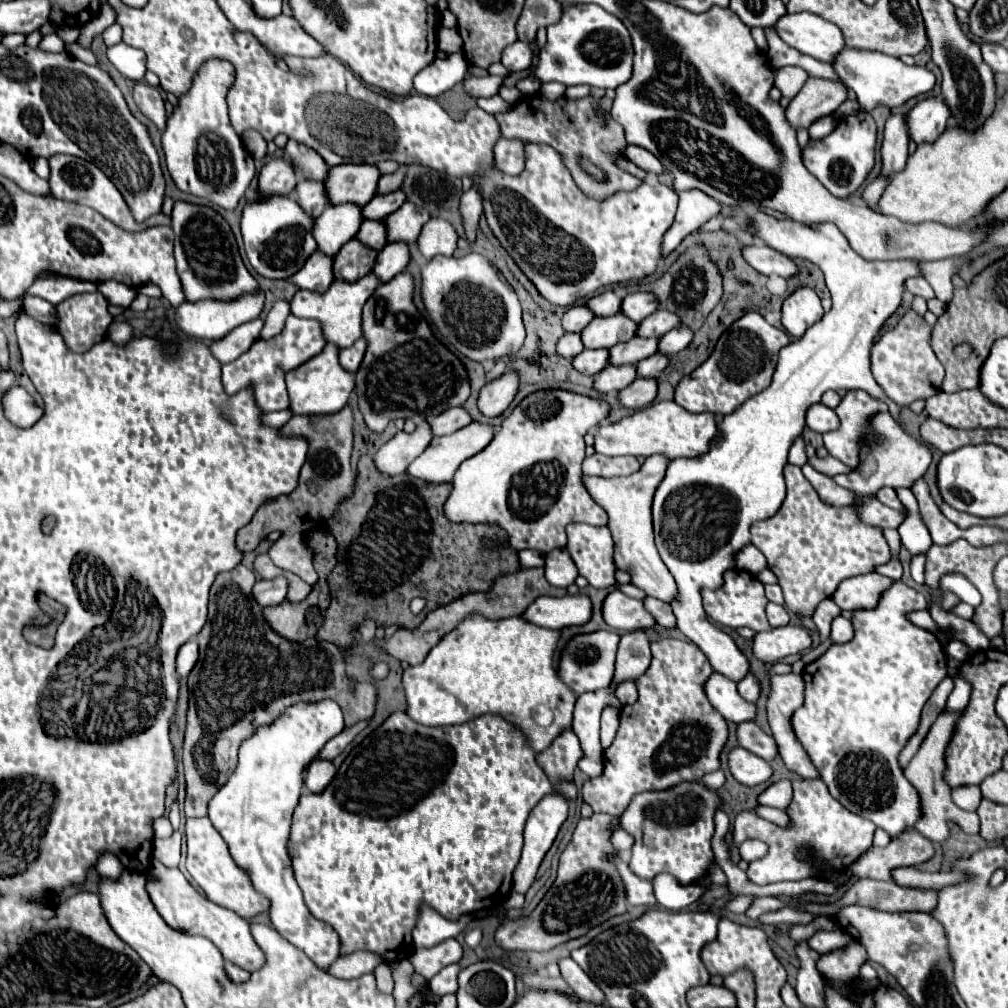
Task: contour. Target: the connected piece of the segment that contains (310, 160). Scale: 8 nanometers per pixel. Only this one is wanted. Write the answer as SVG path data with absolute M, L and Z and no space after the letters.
M295 140L287 142L285 156L287 156L287 160L291 160L291 164L295 164L295 168L299 168L299 172L307 180L323 180L327 176L327 164L323 162L323 158L315 150L311 150Z

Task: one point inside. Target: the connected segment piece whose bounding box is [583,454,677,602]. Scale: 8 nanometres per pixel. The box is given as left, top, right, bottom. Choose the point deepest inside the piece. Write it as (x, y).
(627, 501)

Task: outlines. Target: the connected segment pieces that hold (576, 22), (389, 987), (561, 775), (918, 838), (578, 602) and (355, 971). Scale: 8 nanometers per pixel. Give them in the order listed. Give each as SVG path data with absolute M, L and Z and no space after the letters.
M597 4L563 6L563 16L547 28L547 44L539 52L539 64L531 72L541 82L561 82L565 86L589 84L597 88L617 88L631 78L633 42L619 18Z
M377 968L375 970L375 976L377 976L377 988L379 988L379 992L383 992L383 994L393 994L393 978L391 978L391 972L387 970L387 968Z
M565 728L549 748L537 752L537 764L549 776L553 786L559 786L561 782L573 780L573 770L581 754L583 752L579 746L579 738L571 728Z
M915 830L891 838L887 848L869 848L849 868L855 878L875 878L893 882L891 872L901 866L917 866L933 856L933 844Z
M583 594L561 598L541 596L521 614L521 618L535 626L553 630L573 624L585 624L591 618L591 600Z
M351 952L351 956L341 956L329 968L329 974L337 978L359 978L361 974L373 972L381 964L379 956L371 956L369 952Z

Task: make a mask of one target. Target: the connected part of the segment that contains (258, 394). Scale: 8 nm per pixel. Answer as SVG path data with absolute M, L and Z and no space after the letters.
M289 314L283 330L269 338L269 340L257 340L245 356L239 356L237 360L223 364L223 388L227 394L237 394L237 390L251 388L253 398L257 404L263 404L263 412L275 412L289 408L289 396L285 390L285 374L315 354L319 354L325 346L321 326L317 320L299 320L293 314Z

